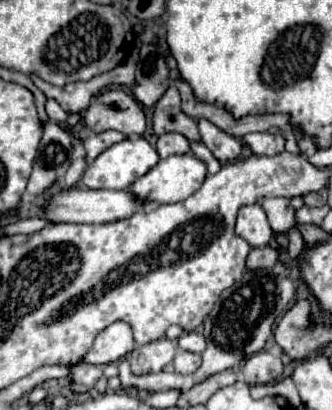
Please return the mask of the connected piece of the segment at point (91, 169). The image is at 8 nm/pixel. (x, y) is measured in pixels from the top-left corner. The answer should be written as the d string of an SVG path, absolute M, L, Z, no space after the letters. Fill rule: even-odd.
M128 138L124 142L118 142L114 146L110 146L108 150L104 150L84 172L82 176L82 184L86 188L108 188L108 190L126 190L130 188L130 184L134 180L138 180L140 176L144 176L152 166L156 166L156 162L160 160L158 152L154 150L154 146L150 146L148 140L144 138Z

